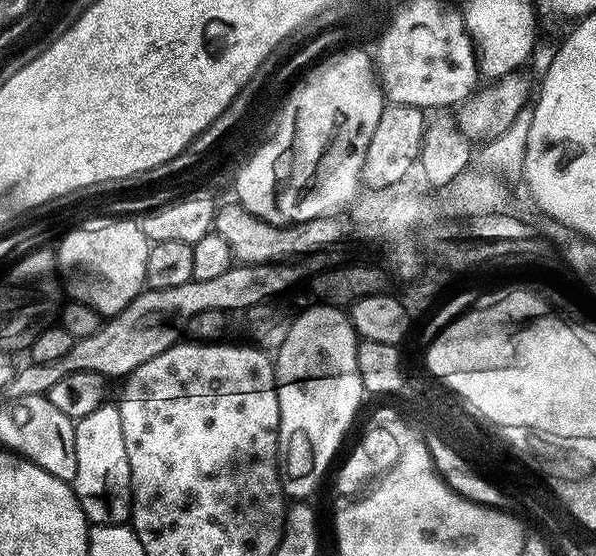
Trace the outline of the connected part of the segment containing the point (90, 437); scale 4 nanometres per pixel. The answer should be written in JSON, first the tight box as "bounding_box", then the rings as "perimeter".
{"bounding_box":[71,401,133,525],"perimeter":[[[106,401],[99,409],[95,409],[95,413],[87,413],[87,417],[76,420],[75,477],[71,486],[90,524],[120,523],[125,525],[130,522],[133,514],[131,465],[127,465],[127,445],[123,441],[123,421],[119,421],[119,409],[116,402]]]}

